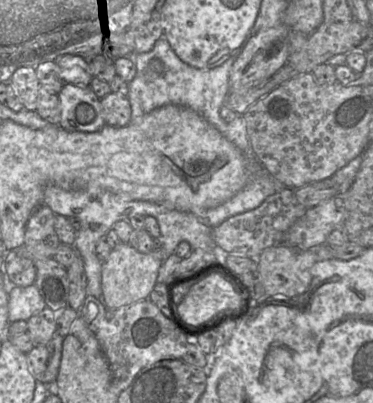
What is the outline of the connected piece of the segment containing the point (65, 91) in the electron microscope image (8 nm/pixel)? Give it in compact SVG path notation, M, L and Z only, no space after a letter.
M64 84L57 94L61 106L58 126L75 132L96 132L106 125L100 99L89 87Z

